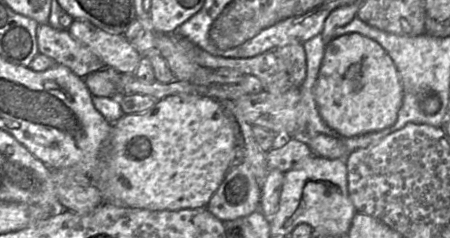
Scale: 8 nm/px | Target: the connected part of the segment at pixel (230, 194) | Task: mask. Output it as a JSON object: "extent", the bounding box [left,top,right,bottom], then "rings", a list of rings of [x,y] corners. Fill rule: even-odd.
{"extent":[206,161,260,222],"rings":[[[243,161],[225,175],[206,209],[222,222],[232,221],[257,211],[260,196],[260,186]]]}

